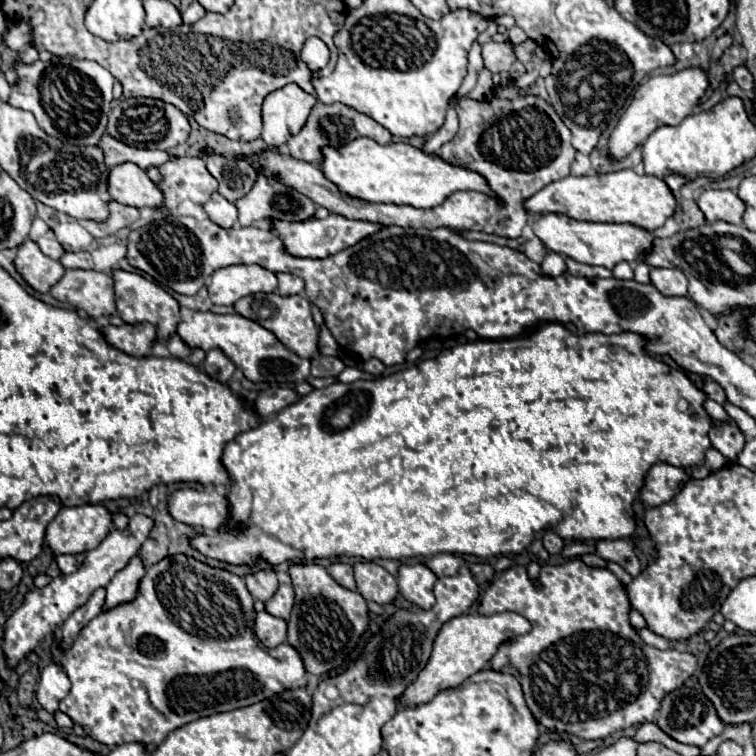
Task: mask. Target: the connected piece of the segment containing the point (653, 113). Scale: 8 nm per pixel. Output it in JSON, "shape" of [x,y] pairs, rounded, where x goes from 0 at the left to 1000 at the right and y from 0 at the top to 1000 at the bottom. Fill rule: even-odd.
{"shape":[[[907,90],[889,101],[862,101],[857,103],[839,124],[833,140],[820,153],[815,169],[804,183],[804,206],[810,212],[828,209],[839,196],[844,196],[868,169],[873,167],[894,167],[910,151],[915,151],[918,140],[926,135],[931,119],[937,116],[937,98],[923,90]]]}

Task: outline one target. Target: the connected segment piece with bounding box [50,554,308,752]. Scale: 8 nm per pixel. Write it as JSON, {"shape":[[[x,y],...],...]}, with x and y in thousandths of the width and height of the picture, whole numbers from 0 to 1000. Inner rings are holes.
{"shape":[[[243,733],[220,735],[193,754],[177,794],[132,810],[103,836],[93,857],[79,854],[79,839],[71,841],[66,873],[85,886],[95,905],[93,918],[79,926],[79,939],[106,958],[119,976],[140,987],[190,981],[198,995],[228,966],[254,952],[315,939],[381,910],[405,910],[407,889],[402,889],[392,857],[376,849],[365,860],[352,860],[336,839],[336,817],[333,786],[323,765]]]}

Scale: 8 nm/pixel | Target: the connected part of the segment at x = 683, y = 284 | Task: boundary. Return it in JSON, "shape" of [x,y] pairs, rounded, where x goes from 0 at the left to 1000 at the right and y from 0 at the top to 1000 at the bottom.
{"shape":[[[860,354],[860,373],[878,392],[910,392],[910,370],[897,354]]]}

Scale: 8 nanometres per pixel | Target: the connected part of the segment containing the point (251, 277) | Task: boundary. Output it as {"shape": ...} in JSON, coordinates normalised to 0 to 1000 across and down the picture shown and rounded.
{"shape":[[[310,349],[291,354],[278,365],[275,386],[280,402],[310,402],[320,392],[362,386],[365,378],[368,376],[362,360],[354,360],[341,349]]]}

